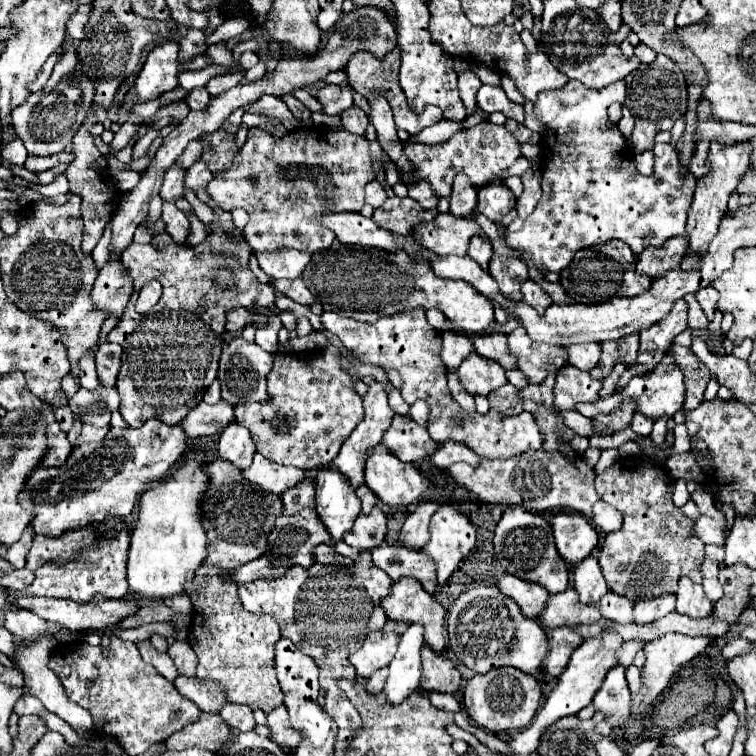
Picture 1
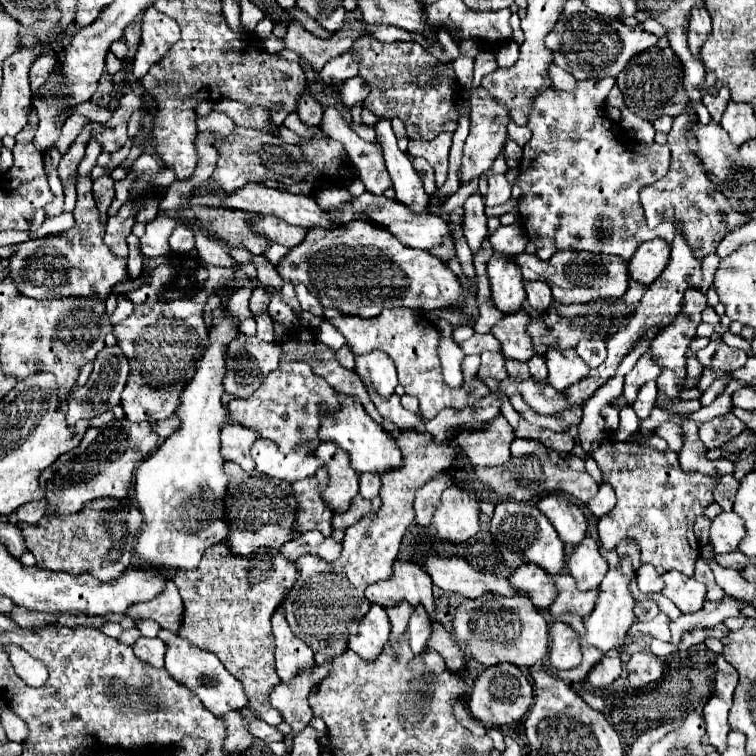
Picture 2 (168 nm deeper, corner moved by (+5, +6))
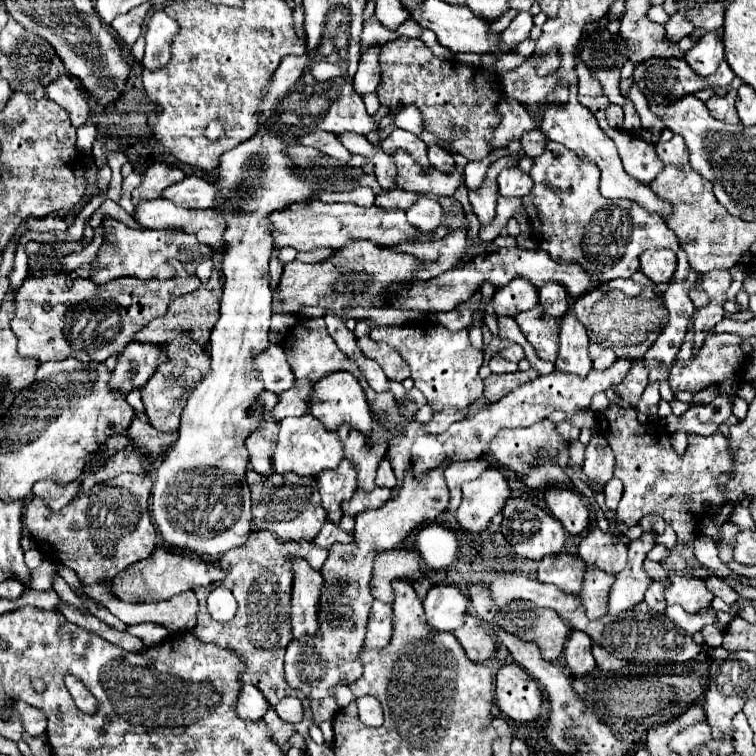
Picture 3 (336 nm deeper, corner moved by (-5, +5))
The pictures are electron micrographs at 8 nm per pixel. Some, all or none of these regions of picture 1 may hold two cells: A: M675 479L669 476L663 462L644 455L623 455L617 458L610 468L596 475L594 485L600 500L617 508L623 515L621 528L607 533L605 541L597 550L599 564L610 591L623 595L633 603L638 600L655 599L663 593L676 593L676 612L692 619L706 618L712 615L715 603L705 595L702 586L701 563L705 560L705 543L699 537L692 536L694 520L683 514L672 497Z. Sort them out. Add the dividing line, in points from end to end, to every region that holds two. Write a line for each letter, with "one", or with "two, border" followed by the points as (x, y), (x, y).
A: two, border (701, 583), (683, 575), (677, 581), (676, 592)

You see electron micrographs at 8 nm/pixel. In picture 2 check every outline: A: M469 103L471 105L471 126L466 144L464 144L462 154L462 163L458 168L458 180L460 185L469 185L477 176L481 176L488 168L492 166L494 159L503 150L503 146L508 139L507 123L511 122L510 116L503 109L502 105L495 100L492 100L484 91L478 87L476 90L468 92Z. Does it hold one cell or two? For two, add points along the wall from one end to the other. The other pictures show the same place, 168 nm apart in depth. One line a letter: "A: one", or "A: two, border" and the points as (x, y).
A: one

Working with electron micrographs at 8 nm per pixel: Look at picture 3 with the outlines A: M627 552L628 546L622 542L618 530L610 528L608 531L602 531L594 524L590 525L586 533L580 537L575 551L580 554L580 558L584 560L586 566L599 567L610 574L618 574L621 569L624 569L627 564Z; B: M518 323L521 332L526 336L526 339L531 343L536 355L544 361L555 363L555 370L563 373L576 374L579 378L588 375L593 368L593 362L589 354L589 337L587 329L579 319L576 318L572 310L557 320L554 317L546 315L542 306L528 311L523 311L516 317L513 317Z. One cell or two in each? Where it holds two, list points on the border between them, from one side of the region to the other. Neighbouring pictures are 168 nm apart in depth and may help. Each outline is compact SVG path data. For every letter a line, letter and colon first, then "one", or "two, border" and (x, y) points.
A: one
B: two, border (560, 320), (558, 322), (560, 329), (555, 362)

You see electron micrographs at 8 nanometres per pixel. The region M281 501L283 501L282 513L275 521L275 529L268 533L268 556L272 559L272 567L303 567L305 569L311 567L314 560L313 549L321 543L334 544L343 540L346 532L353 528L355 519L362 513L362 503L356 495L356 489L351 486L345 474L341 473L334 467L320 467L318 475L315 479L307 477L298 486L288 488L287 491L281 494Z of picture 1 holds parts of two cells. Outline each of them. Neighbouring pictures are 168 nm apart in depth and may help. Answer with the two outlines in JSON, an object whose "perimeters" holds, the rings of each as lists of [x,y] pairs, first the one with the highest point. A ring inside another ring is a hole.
{"perimeters":[[[[320,467],[316,482],[316,515],[335,543],[343,540],[362,513],[362,503],[345,474],[334,467]]],[[[307,477],[298,486],[288,488],[281,494],[282,513],[275,521],[275,529],[268,533],[268,556],[272,559],[272,567],[311,567],[314,560],[313,549],[321,543],[334,544],[335,539],[328,535],[319,515],[316,515],[316,482]]]]}

